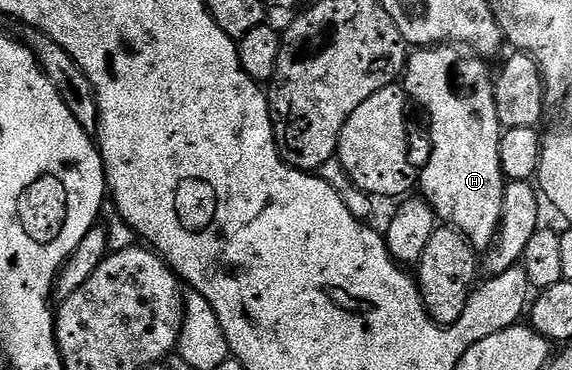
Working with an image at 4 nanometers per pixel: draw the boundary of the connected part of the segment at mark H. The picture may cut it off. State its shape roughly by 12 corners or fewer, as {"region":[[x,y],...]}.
{"region":[[450,44],[415,49],[404,89],[430,121],[421,197],[475,251],[504,179],[494,82]]}

